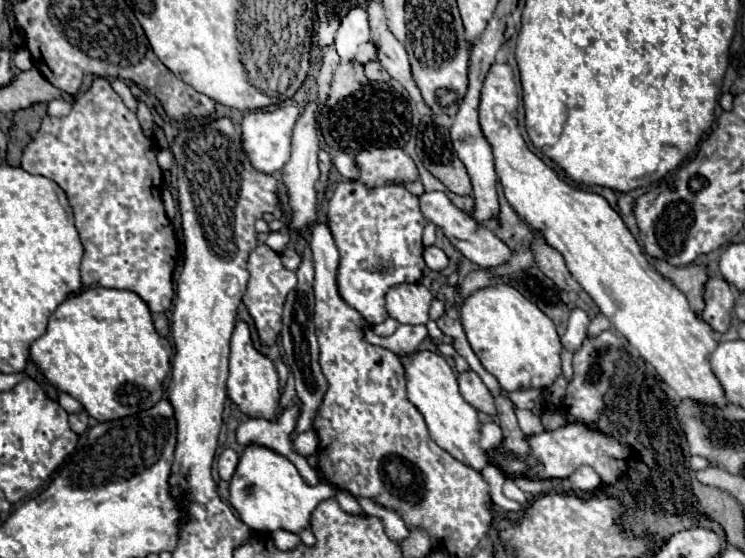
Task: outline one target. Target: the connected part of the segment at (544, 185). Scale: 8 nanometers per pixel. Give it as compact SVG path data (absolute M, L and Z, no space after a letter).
M492 64L480 96L480 128L484 132L484 138L492 146L496 176L516 214L520 214L530 228L540 228L540 232L544 232L548 244L552 244L552 248L556 248L564 256L574 280L590 294L590 298L596 302L600 312L612 322L612 326L628 338L628 342L640 352L640 356L648 364L656 368L656 372L676 392L678 398L694 398L704 404L724 406L724 390L710 370L710 354L718 346L718 342L712 338L712 328L690 310L686 296L670 280L660 276L656 270L650 270L642 248L622 222L620 214L616 214L616 210L612 210L602 196L572 188L570 184L560 180L558 174L552 168L548 168L534 152L528 150L520 134L518 120L514 116L518 108L518 94L514 92L516 84L512 68L508 64Z

